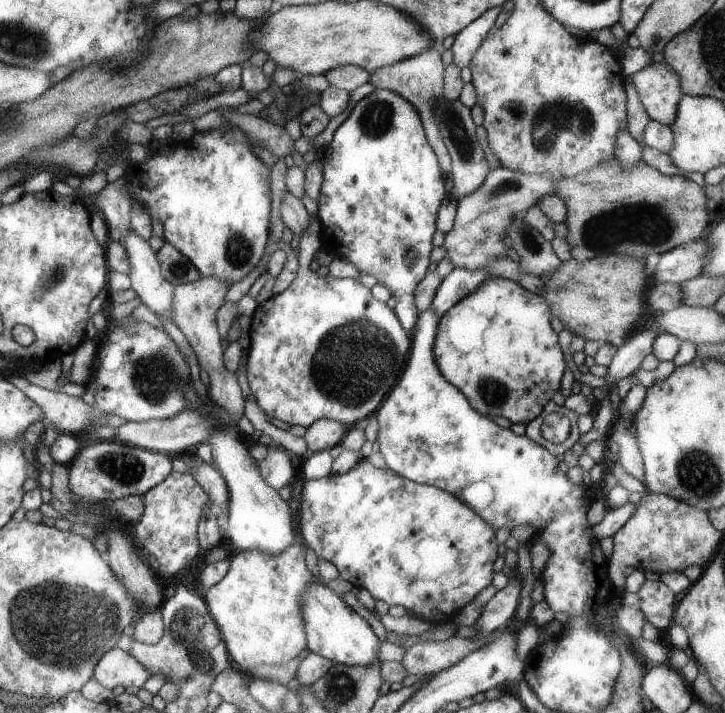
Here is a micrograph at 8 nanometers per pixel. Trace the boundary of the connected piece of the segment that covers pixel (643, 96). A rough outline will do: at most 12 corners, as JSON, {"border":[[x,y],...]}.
{"border":[[662,59],[632,76],[648,117],[671,127],[683,99]]}

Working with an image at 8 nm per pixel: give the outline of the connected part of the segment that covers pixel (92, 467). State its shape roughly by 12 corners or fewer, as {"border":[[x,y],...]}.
{"border":[[83,443],[67,466],[77,500],[144,496],[173,472],[166,454]]}

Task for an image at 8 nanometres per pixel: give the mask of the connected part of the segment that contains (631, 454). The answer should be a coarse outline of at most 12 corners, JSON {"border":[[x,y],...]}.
{"border":[[620,423],[607,439],[618,445],[618,461],[643,482],[644,464],[635,434]]}

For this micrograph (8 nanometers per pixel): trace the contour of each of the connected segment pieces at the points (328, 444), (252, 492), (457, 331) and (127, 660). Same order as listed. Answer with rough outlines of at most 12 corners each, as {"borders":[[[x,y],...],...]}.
{"borders":[[[321,419],[306,430],[312,452],[341,445],[349,428]],[[235,432],[207,442],[230,491],[222,534],[241,551],[278,555],[298,526]],[[492,276],[440,318],[440,374],[479,414],[562,407],[550,304]],[[115,647],[94,677],[108,689],[143,689],[151,673]]]}

